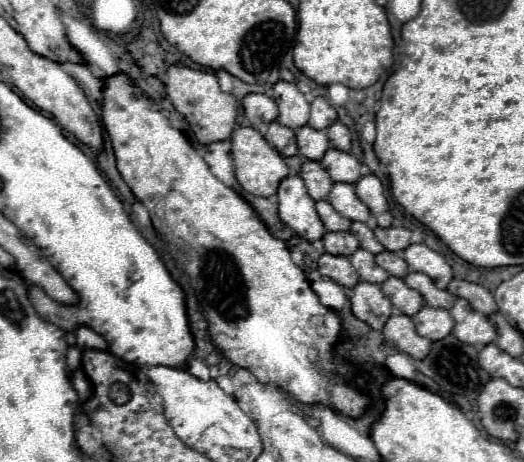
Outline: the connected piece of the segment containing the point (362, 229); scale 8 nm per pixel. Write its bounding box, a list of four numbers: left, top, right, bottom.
[350,222,384,254]

